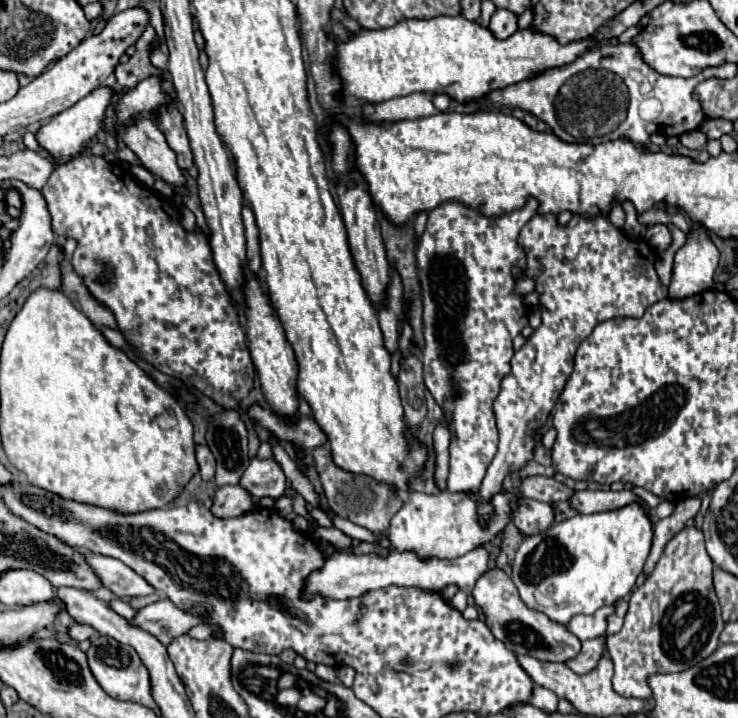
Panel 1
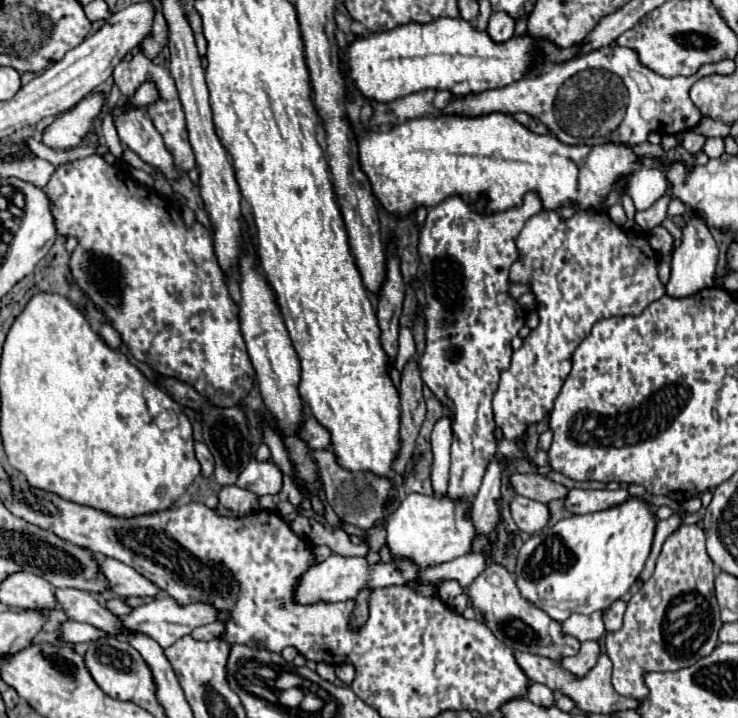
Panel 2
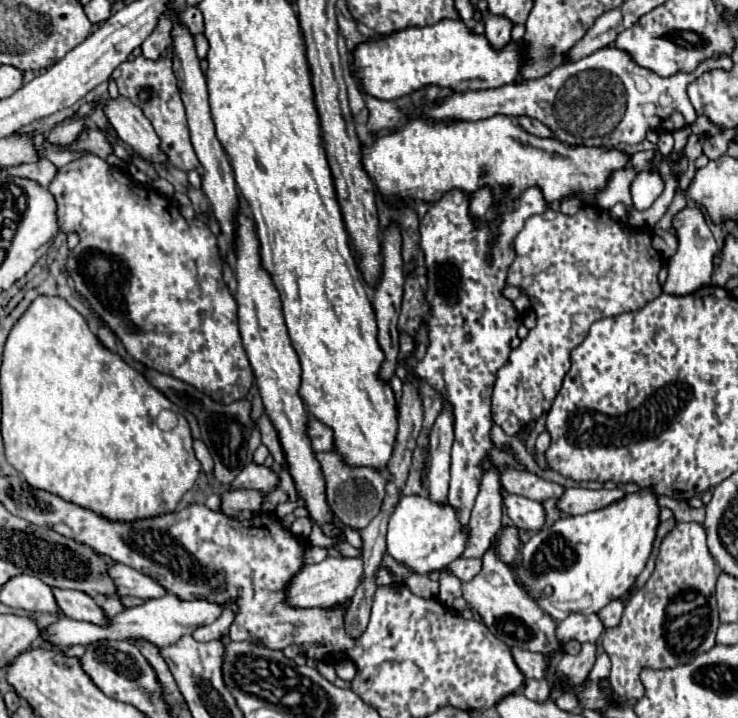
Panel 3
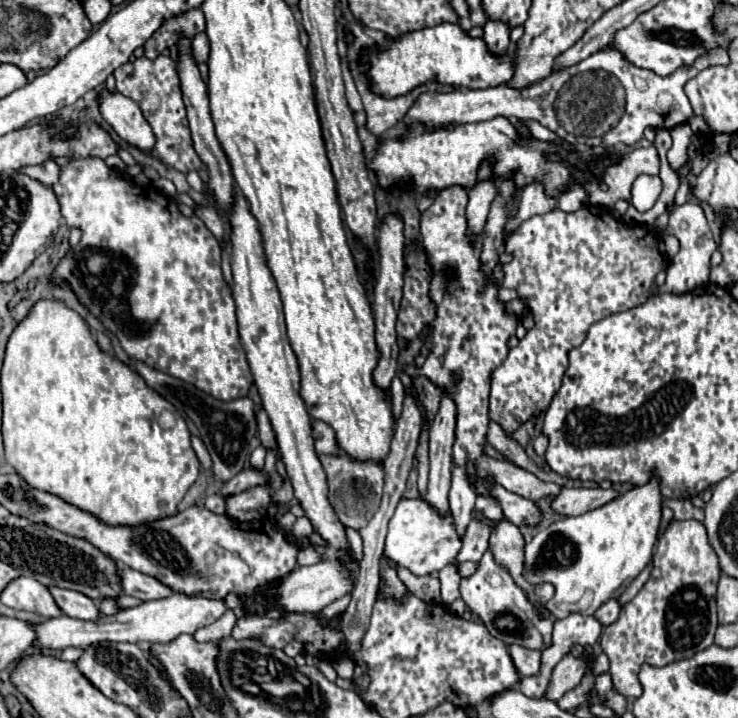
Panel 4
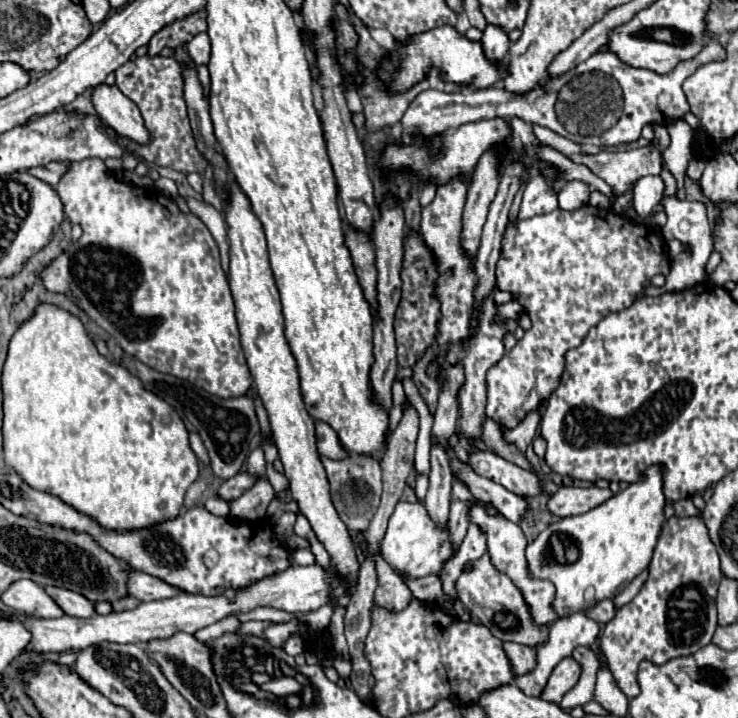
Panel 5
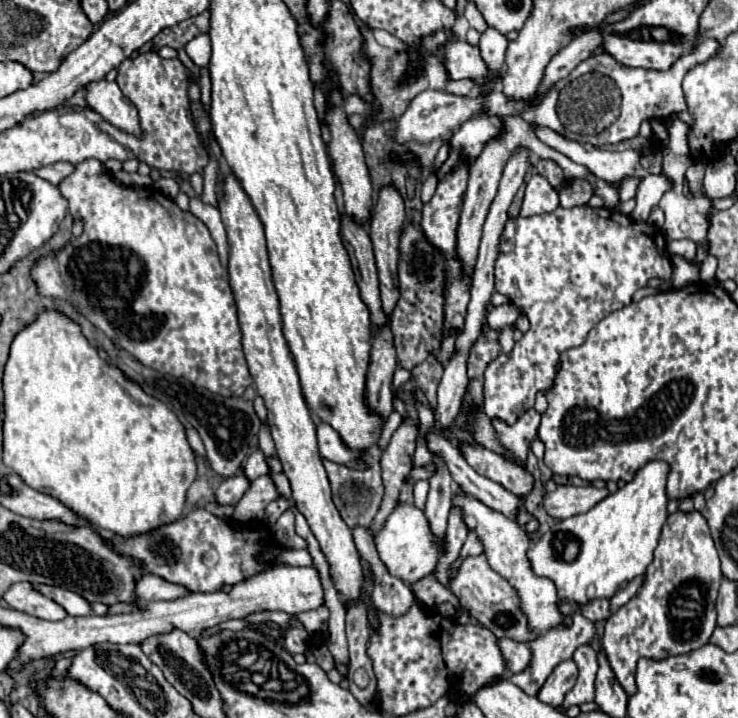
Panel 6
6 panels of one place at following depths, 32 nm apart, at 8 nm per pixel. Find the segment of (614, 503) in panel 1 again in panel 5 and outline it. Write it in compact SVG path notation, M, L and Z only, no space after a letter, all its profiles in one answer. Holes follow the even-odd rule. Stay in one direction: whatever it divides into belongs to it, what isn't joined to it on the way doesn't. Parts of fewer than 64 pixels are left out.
M560 486L554 494L548 498L548 510L558 518L568 518L576 514L584 514L598 504L606 502L612 496L608 488L576 488L576 486Z

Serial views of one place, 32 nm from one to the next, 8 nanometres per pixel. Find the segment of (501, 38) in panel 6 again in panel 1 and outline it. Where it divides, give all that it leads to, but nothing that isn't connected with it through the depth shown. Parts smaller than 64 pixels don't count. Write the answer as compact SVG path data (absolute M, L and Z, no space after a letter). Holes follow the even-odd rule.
M496 10L490 18L490 30L494 30L494 34L498 34L498 38L508 38L510 34L516 32L516 14L508 12L508 10Z

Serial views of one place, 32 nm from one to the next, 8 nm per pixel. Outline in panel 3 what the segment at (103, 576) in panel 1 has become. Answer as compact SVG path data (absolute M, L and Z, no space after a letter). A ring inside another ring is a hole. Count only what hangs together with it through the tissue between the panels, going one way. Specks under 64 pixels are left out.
M110 562L110 576L114 578L114 582L118 586L118 594L122 596L120 602L124 608L132 608L132 606L142 604L142 600L162 598L168 594L168 590L162 588L154 578L150 578L130 566L124 566L120 562Z

